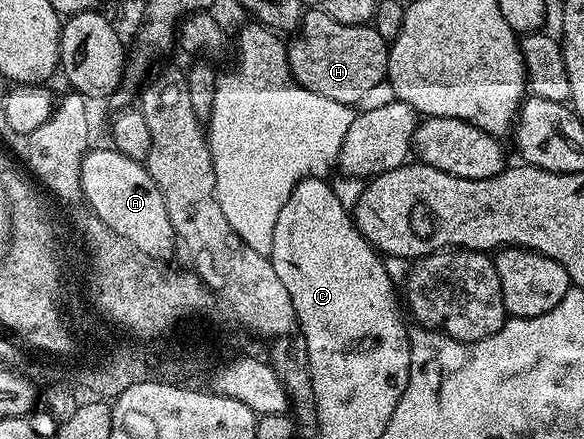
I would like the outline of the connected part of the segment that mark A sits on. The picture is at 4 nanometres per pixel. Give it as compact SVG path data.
M112 148L90 149L82 160L81 193L84 203L104 224L127 237L131 244L147 254L167 256L175 250L175 235L167 204L142 163L123 156Z

